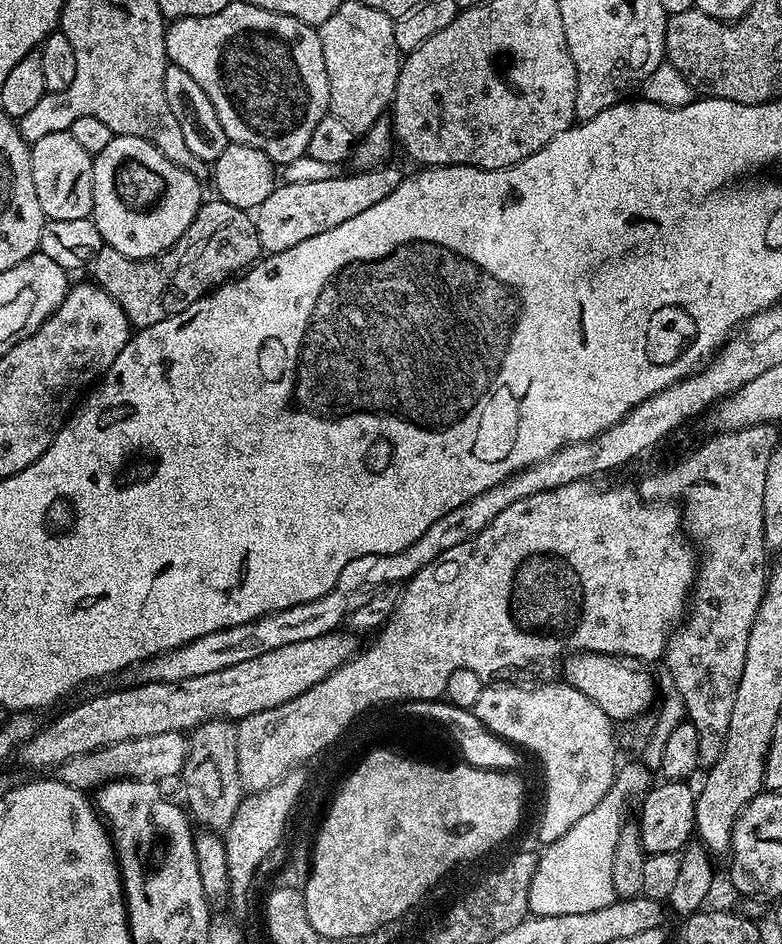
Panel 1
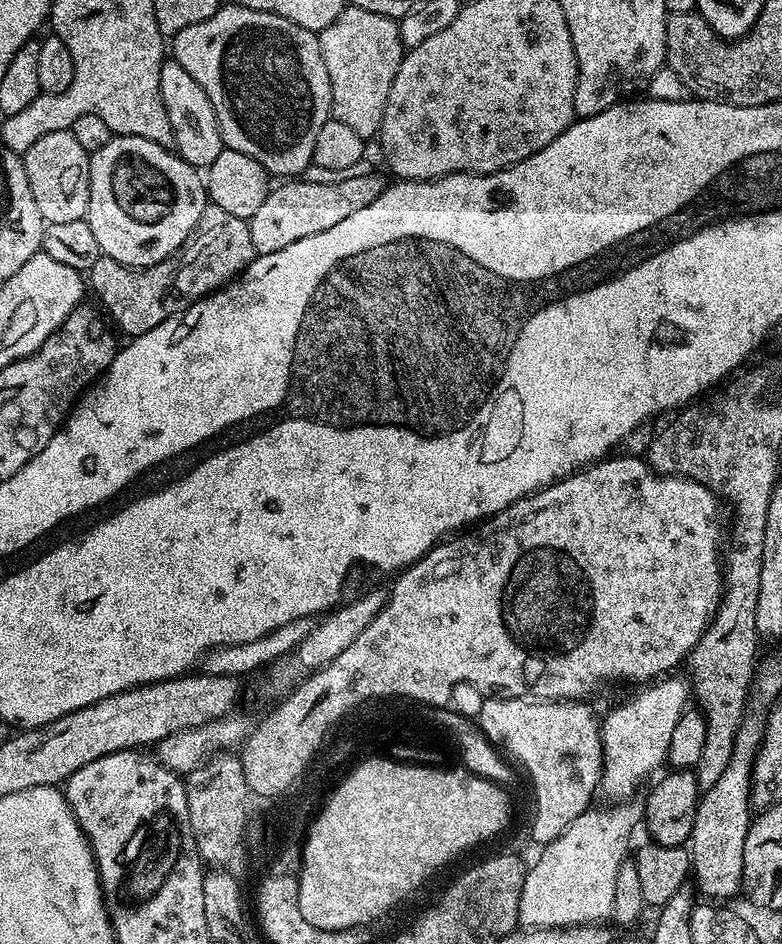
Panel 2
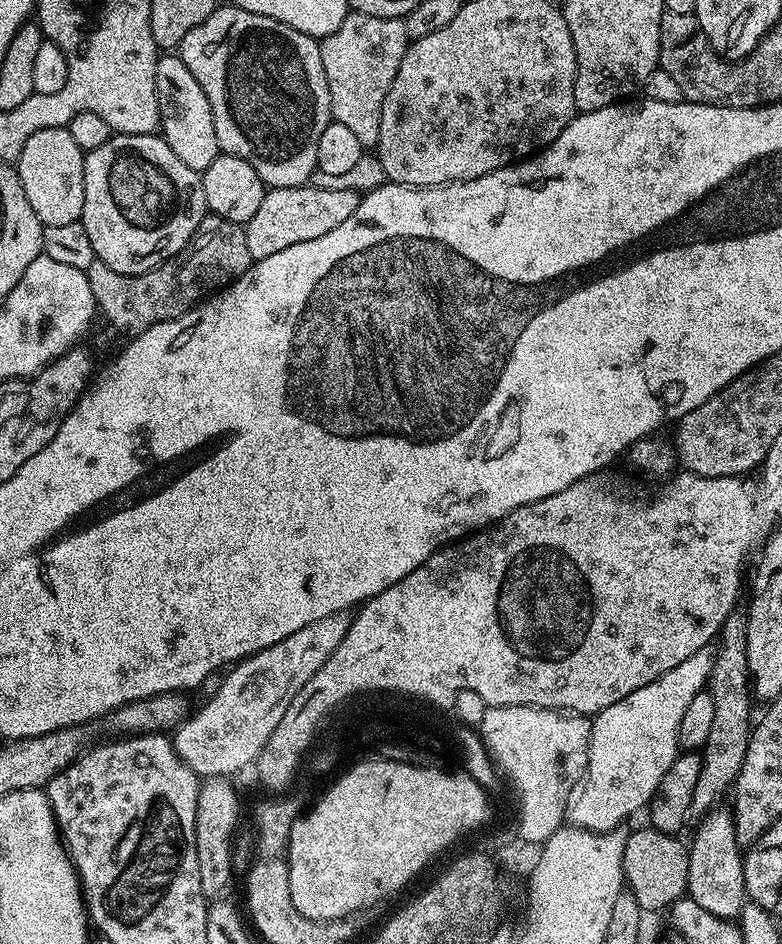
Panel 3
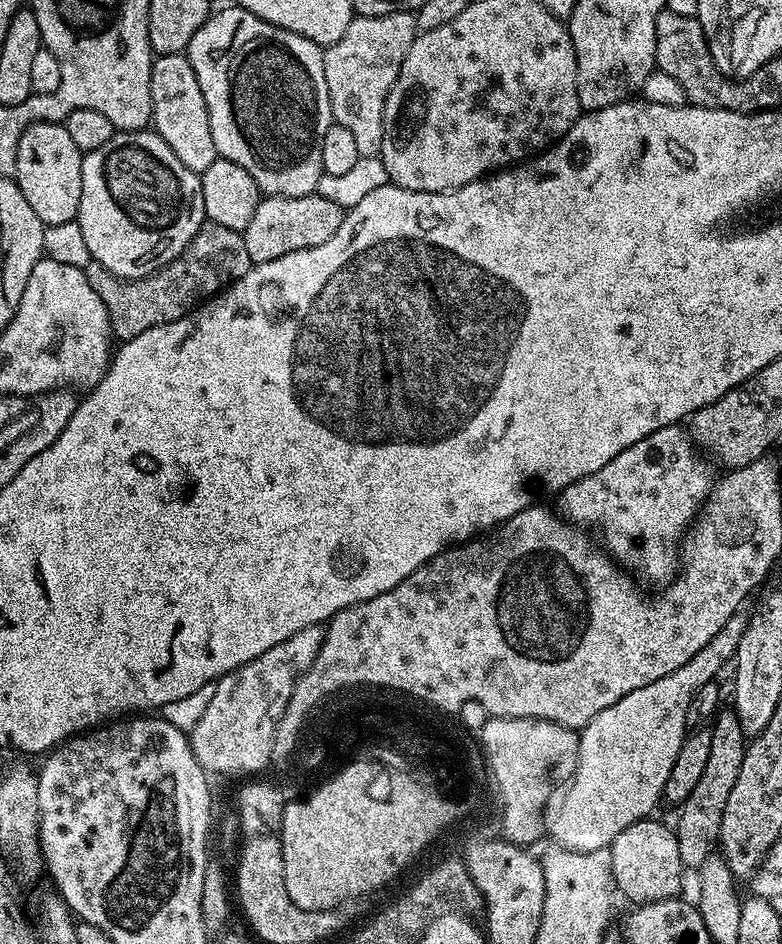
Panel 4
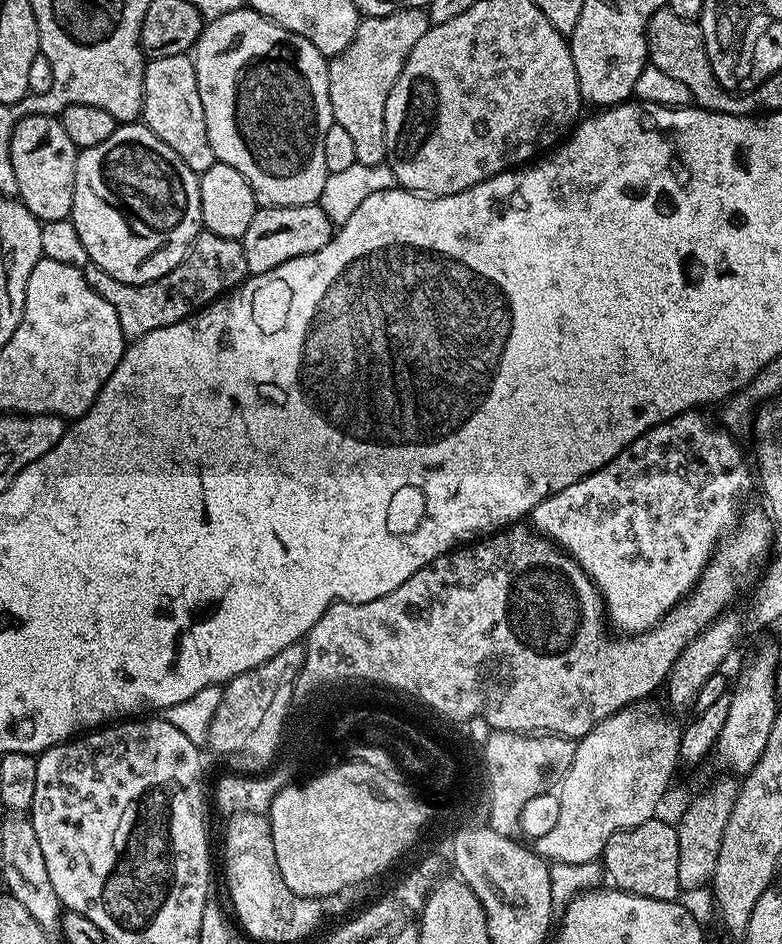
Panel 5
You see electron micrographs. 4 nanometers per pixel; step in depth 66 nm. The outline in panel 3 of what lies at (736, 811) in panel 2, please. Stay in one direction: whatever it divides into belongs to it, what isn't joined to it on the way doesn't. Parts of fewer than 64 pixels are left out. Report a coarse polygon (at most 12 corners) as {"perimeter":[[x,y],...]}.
{"perimeter":[[731,811],[690,839],[687,895],[719,920],[746,903]]}

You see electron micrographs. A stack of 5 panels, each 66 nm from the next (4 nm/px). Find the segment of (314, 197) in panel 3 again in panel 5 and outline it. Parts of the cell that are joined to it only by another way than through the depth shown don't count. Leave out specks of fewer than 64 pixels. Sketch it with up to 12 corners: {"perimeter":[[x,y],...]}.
{"perimeter":[[319,203],[257,207],[242,238],[252,274],[322,250]]}

